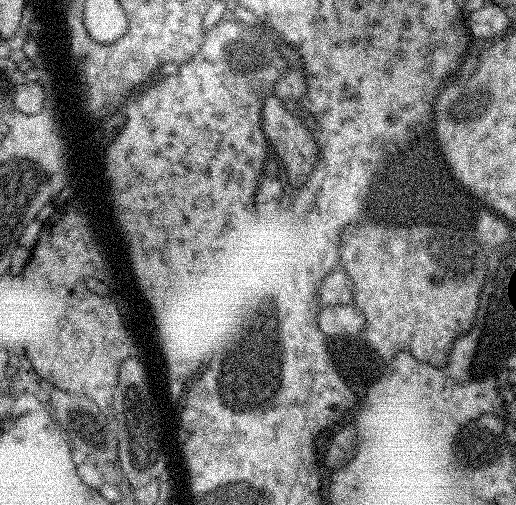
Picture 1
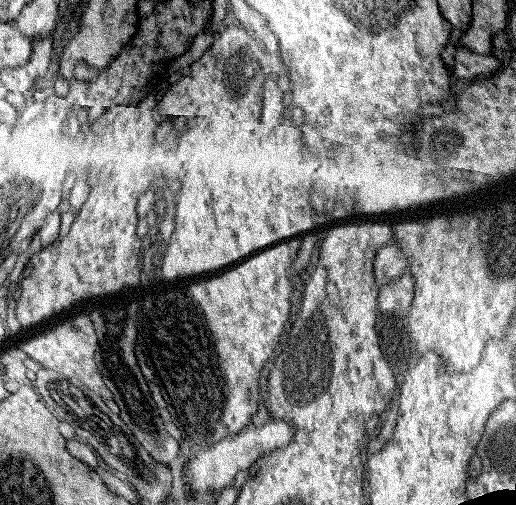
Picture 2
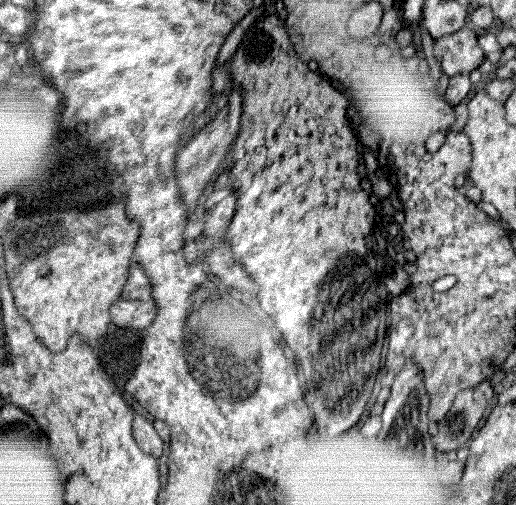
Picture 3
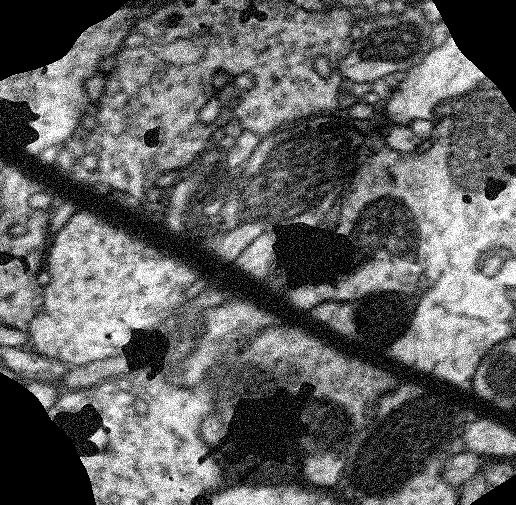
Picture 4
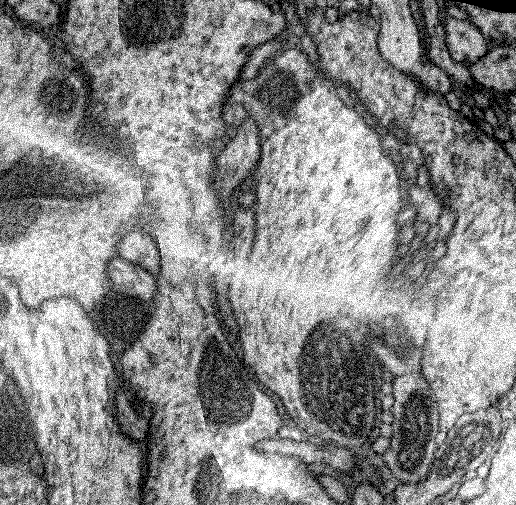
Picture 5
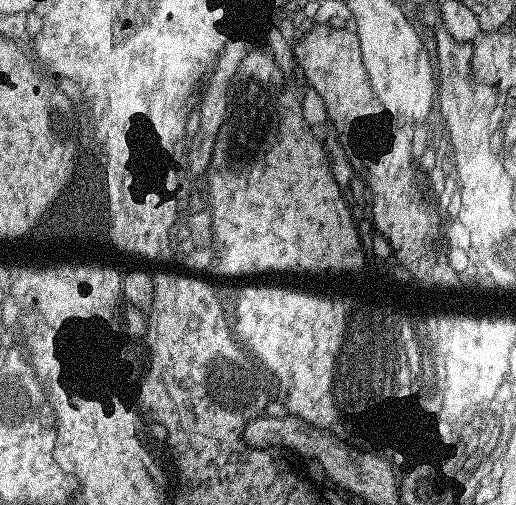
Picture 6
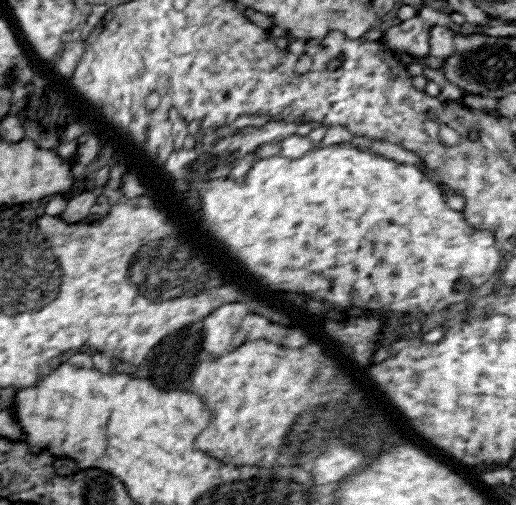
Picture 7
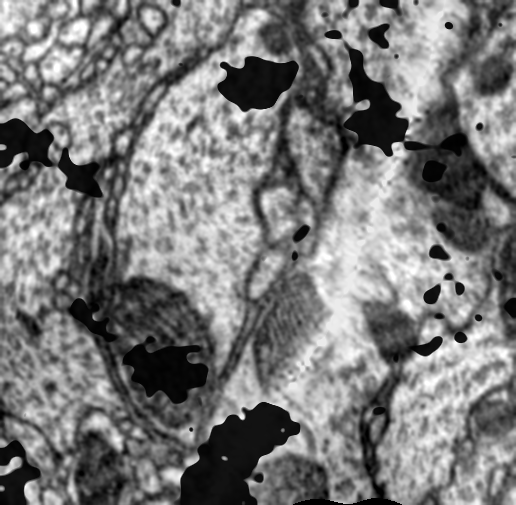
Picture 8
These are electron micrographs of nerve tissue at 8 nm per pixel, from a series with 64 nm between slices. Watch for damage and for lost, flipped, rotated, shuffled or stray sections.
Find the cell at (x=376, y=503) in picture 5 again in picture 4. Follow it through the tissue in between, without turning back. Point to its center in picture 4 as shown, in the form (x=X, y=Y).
(x=381, y=88)

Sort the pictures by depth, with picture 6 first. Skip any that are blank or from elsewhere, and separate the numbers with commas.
6, 2, 5, 1, 3, 8, 7, 4

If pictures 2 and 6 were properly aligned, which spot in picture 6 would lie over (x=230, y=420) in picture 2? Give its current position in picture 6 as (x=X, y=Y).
(x=323, y=413)

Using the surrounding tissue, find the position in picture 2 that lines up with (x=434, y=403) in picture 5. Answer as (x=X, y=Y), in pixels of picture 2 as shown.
(x=102, y=370)

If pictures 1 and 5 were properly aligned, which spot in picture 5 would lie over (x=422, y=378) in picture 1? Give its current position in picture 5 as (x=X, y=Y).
(x=50, y=311)

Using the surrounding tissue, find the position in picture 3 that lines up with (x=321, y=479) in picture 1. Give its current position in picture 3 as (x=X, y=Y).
(x=168, y=464)

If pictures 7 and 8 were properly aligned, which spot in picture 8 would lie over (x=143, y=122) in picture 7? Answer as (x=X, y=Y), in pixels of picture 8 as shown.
(x=51, y=346)

